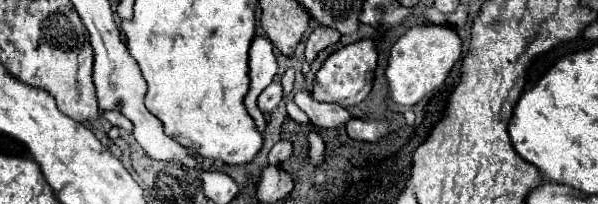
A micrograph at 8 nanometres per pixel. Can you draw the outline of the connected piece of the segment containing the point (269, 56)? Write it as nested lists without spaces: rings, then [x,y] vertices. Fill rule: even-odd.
[[[261,36],[253,38],[251,50],[249,50],[249,64],[251,64],[251,72],[249,72],[251,90],[245,96],[245,106],[255,120],[259,132],[264,135],[266,121],[257,106],[257,96],[259,96],[259,92],[263,92],[263,88],[267,88],[273,82],[273,76],[277,72],[273,44],[269,38],[261,38]]]

